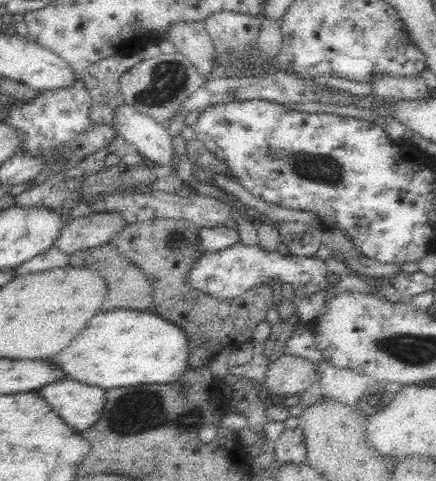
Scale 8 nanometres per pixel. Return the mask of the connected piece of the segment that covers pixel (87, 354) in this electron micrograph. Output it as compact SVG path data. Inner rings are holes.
M116 308L96 314L78 332L78 336L68 344L68 348L48 358L48 362L59 368L66 380L75 380L88 386L108 390L138 386L138 384L174 383L186 368L191 367L187 364L187 356L187 338L181 328L170 324L150 310L142 312L128 308Z

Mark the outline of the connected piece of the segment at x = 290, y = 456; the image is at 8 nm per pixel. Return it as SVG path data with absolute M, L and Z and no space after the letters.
M298 427L284 428L278 439L269 445L274 448L276 461L282 464L304 465L307 463L306 446L302 431Z

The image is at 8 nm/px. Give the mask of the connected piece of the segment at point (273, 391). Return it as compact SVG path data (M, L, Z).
M283 354L276 360L267 364L264 382L260 383L261 391L265 391L268 396L292 396L308 391L310 386L320 380L320 373L315 369L315 363L299 356Z

